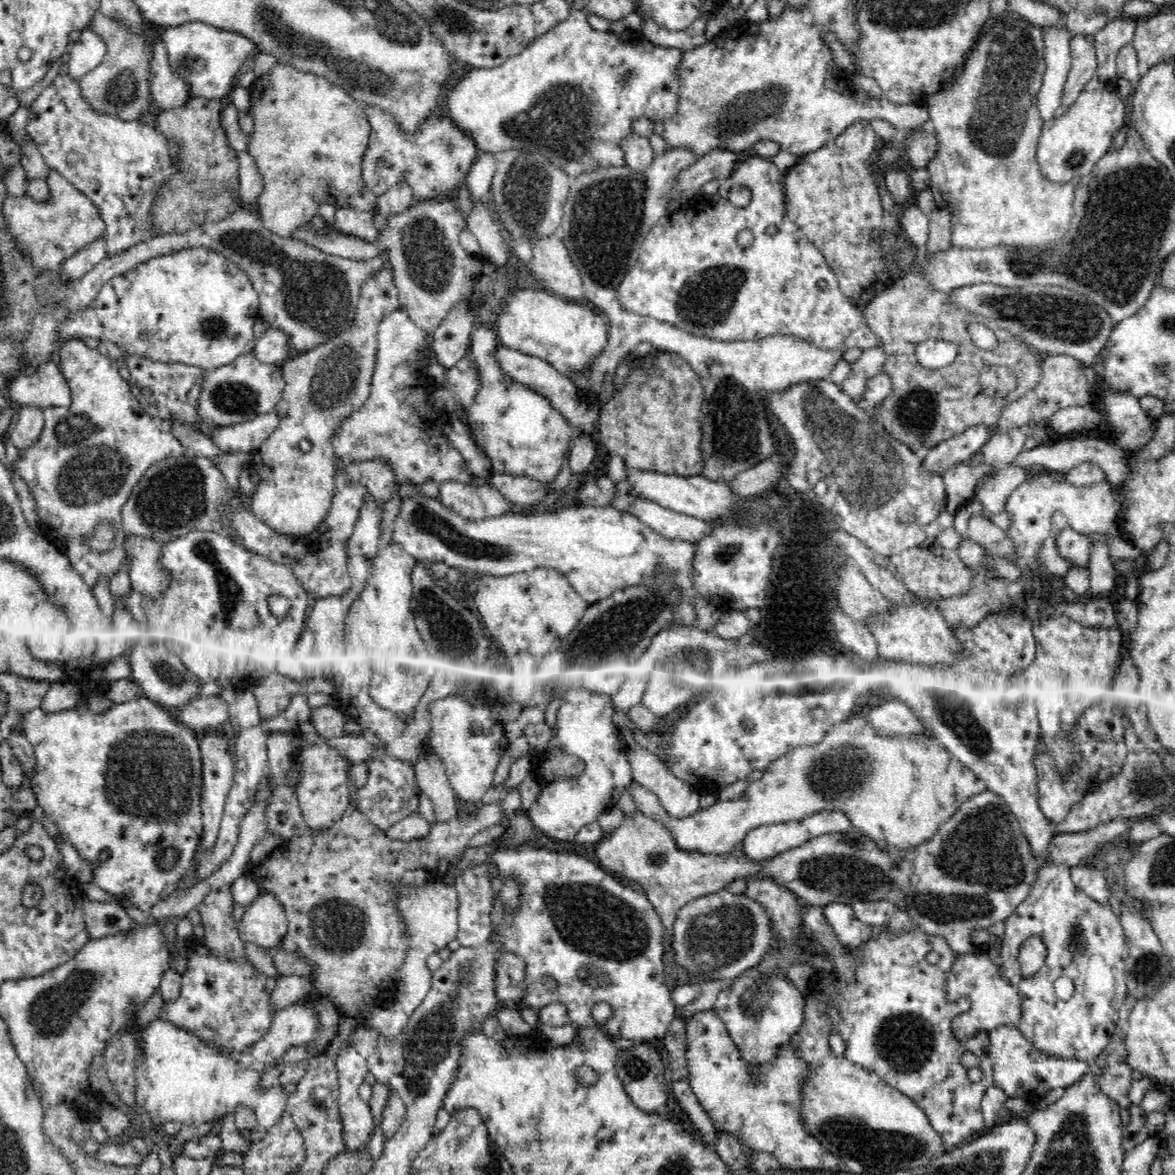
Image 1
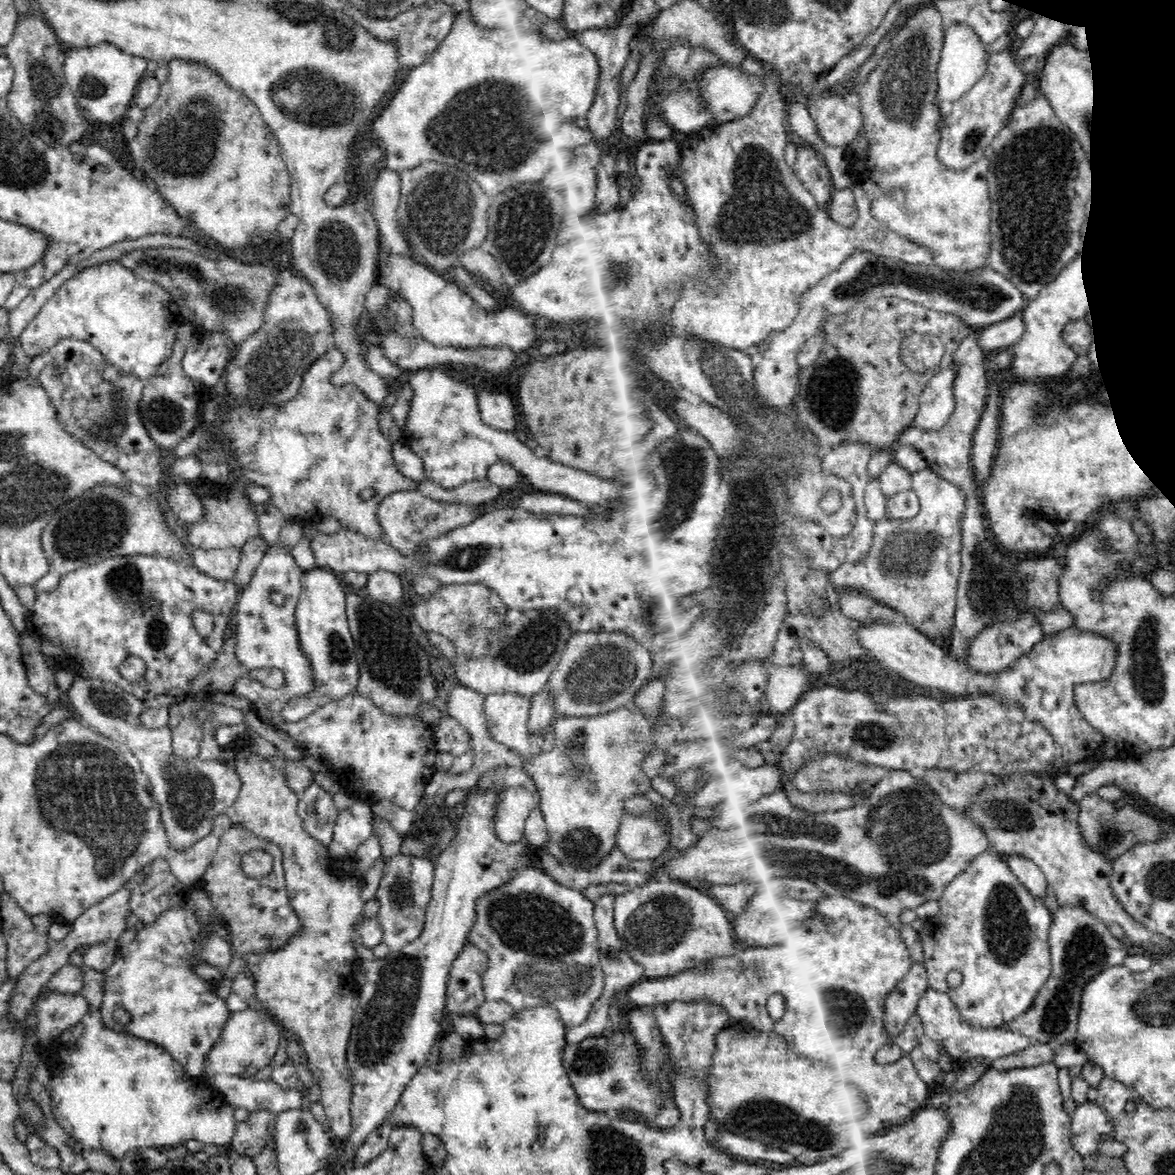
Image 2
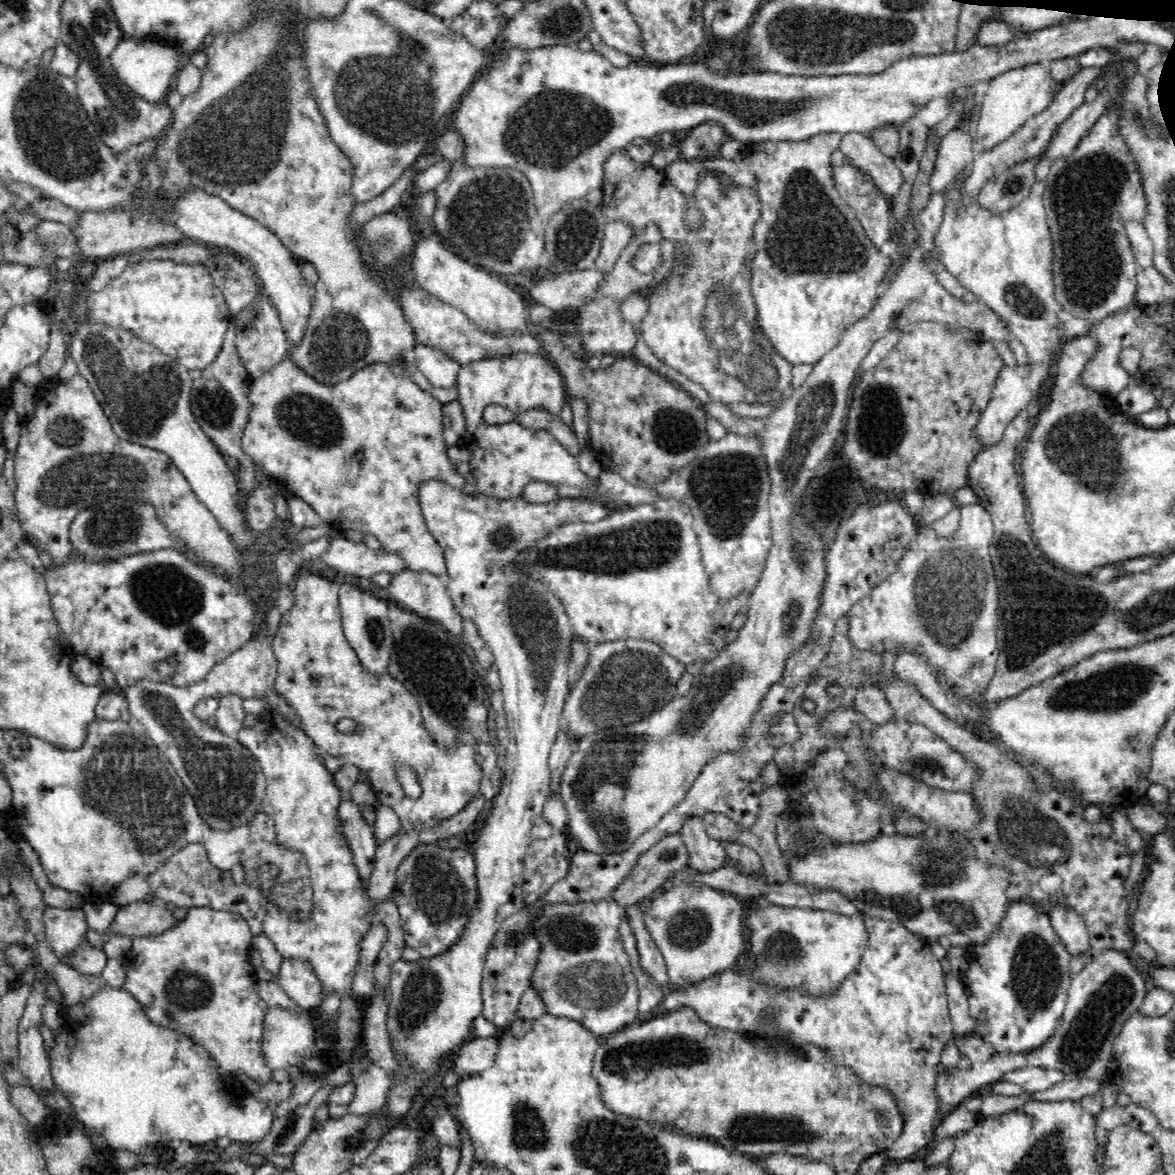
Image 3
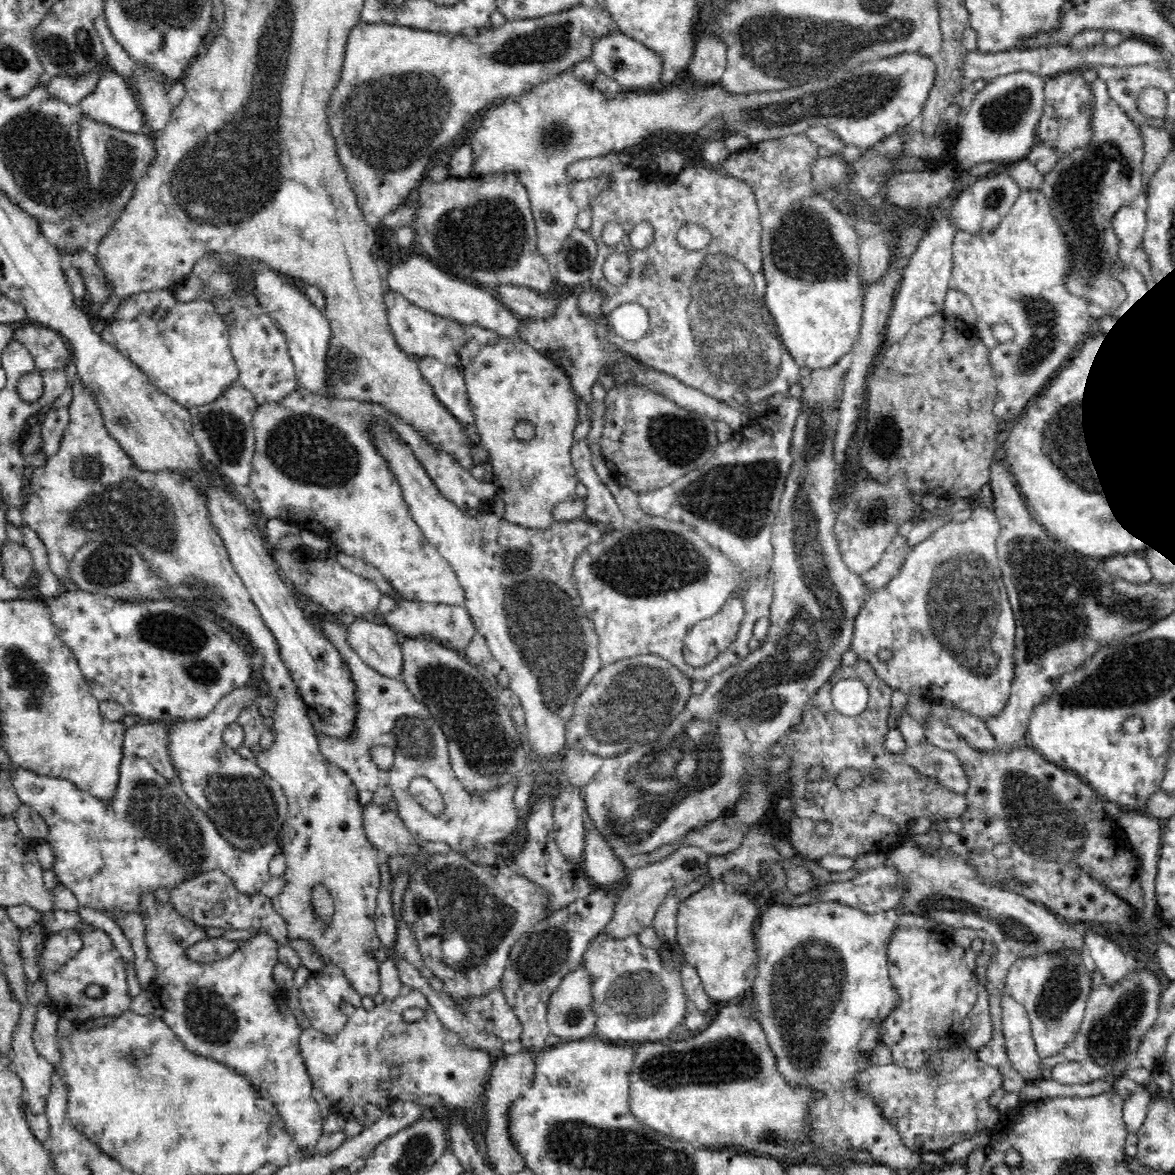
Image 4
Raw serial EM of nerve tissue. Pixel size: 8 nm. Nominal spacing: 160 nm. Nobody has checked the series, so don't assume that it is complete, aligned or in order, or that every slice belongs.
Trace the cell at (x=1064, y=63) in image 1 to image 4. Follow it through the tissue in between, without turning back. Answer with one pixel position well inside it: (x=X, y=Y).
(x=1001, y=125)

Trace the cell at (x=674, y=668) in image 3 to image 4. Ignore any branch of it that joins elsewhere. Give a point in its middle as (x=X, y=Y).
(x=629, y=703)

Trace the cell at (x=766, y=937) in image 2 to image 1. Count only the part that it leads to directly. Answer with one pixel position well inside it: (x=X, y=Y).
(x=852, y=933)

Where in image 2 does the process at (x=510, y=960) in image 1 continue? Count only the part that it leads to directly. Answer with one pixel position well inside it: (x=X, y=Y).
(x=464, y=991)

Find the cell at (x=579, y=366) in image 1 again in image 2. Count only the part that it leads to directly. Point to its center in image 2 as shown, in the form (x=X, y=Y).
(x=442, y=314)

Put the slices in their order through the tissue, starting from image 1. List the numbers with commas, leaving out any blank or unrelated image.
1, 2, 3, 4

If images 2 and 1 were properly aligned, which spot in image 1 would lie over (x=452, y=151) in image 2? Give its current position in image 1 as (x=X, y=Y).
(x=544, y=146)

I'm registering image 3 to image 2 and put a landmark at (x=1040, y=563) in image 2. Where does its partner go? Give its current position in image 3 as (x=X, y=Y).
(x=1080, y=593)

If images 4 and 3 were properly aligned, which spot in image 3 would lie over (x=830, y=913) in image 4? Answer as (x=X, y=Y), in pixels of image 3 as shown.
(x=805, y=907)

